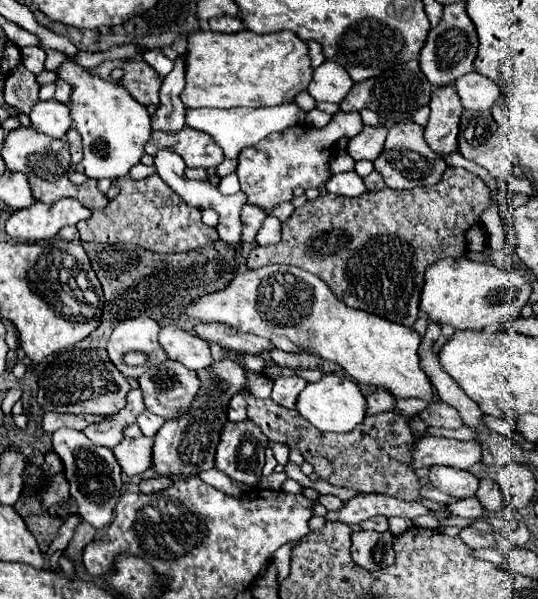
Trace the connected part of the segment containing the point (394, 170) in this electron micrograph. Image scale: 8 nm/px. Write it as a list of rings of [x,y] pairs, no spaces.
[[[415,122],[391,126],[387,140],[385,140],[385,148],[373,164],[375,164],[375,170],[379,170],[383,174],[385,184],[389,188],[397,188],[397,190],[409,190],[409,188],[417,188],[417,186],[437,184],[441,180],[443,172],[447,170],[445,160],[427,146],[427,142],[423,140],[423,128]]]

